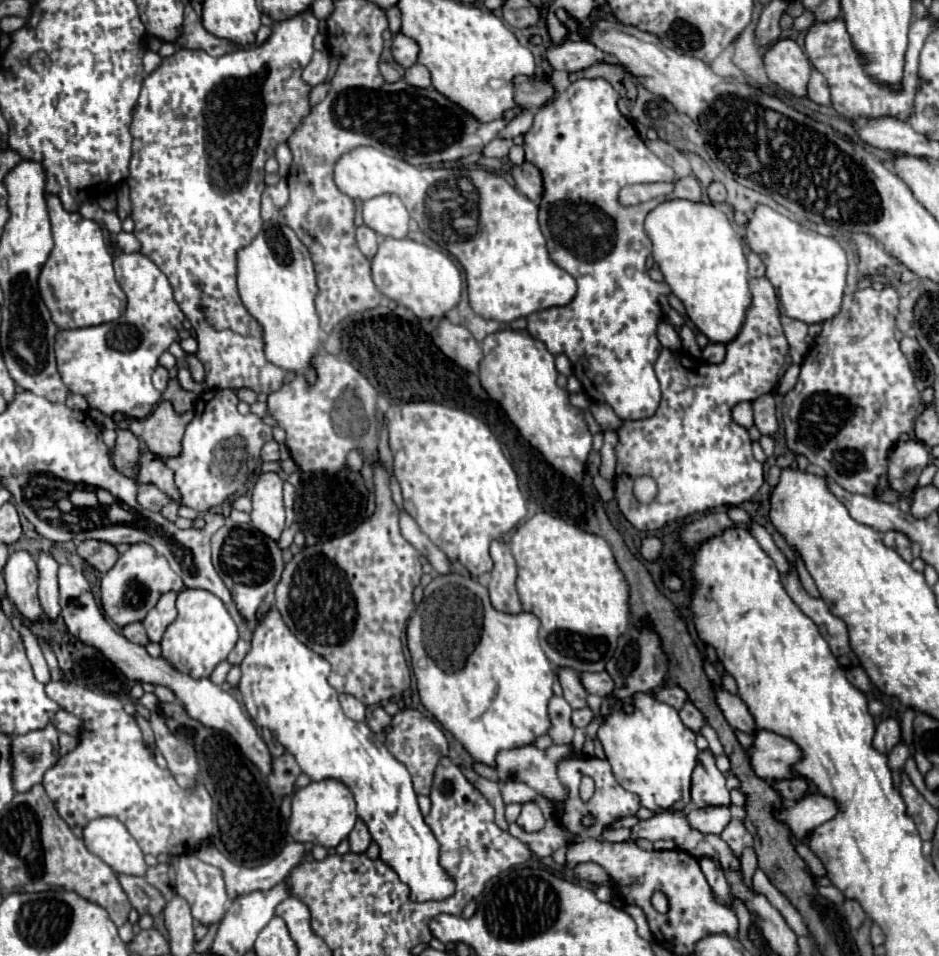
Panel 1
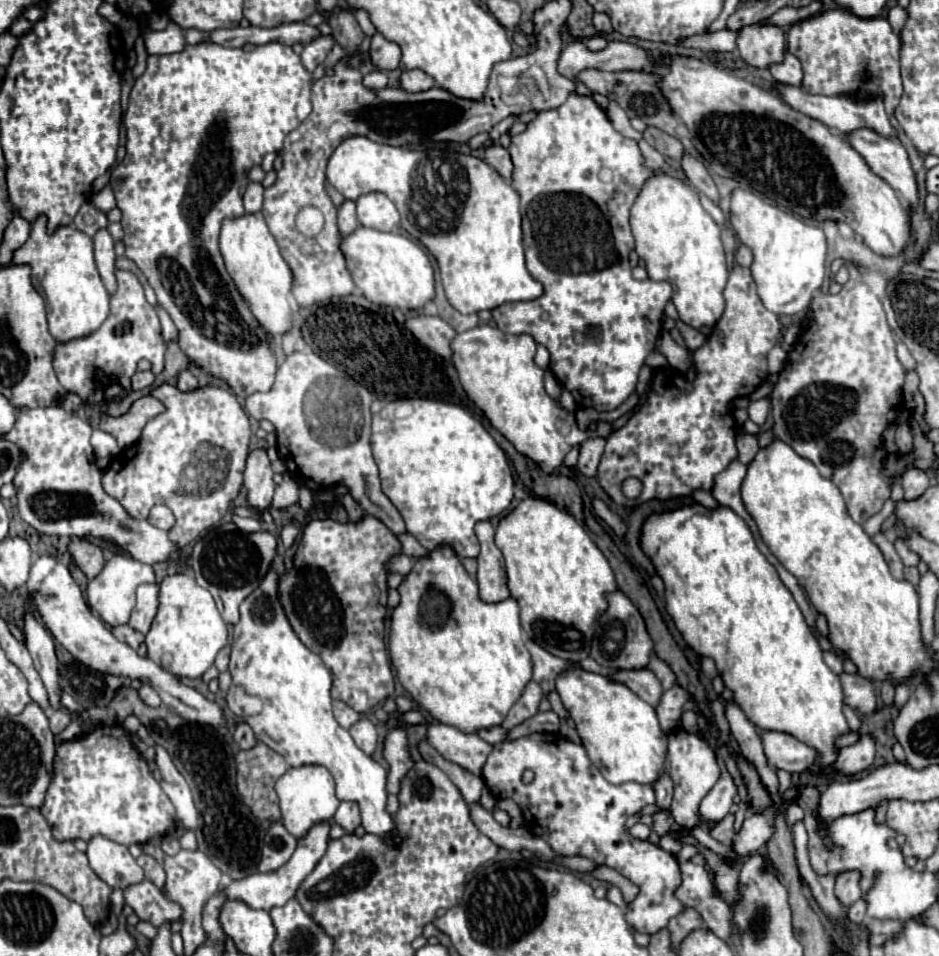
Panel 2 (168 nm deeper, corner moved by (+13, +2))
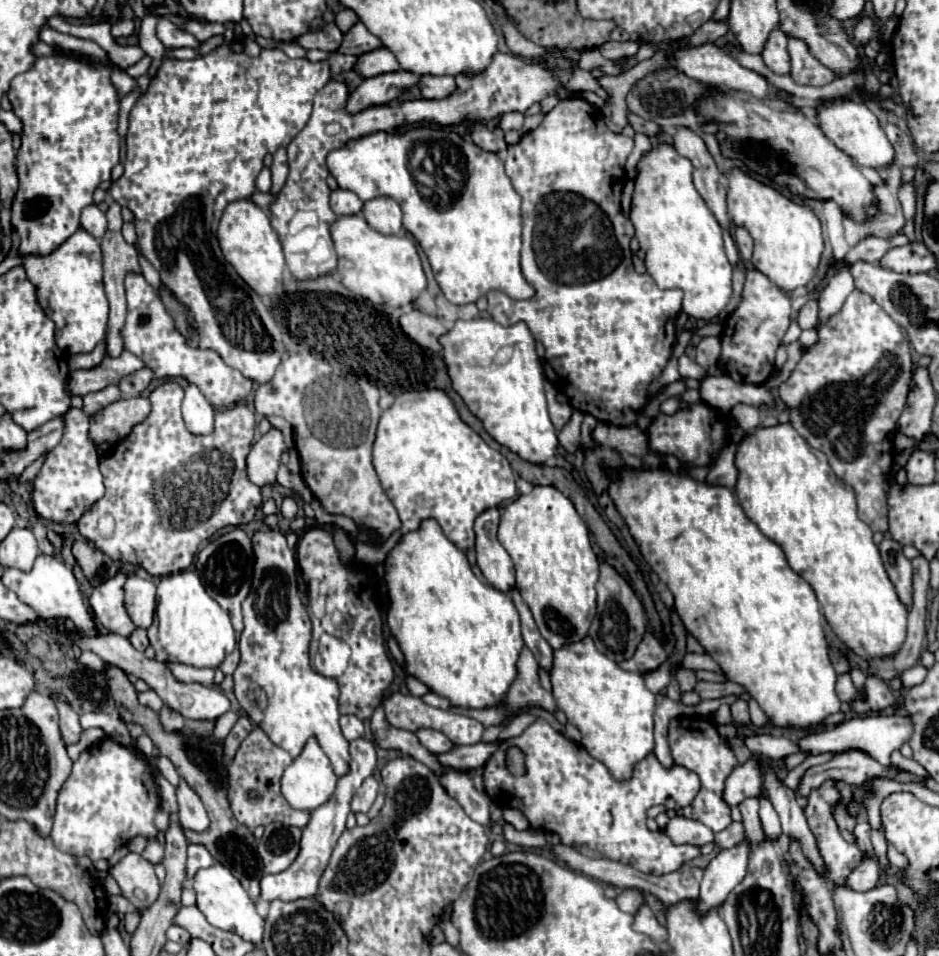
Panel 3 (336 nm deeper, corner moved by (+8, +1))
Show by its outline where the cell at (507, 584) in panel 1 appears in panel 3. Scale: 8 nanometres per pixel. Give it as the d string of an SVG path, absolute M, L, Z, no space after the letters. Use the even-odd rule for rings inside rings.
M487 509L475 519L477 565L487 583L503 593L515 589L515 569L509 553L497 541L499 509Z

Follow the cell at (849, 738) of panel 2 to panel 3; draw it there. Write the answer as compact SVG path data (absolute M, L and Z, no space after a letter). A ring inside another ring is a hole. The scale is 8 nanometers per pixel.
M871 715L871 717L853 717L847 719L835 727L829 727L821 731L819 735L807 735L797 741L799 751L805 755L821 755L821 753L843 753L851 749L861 749L875 757L881 765L891 763L891 753L899 749L903 743L907 743L911 737L911 723L907 717L897 717L897 715Z

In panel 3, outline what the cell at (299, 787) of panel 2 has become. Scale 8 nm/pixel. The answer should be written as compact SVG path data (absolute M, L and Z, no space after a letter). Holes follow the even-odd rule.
M309 739L301 755L295 757L293 763L283 773L283 779L281 779L283 797L297 811L315 811L317 807L327 803L327 799L331 799L331 795L335 793L335 787L337 787L337 777L331 769L329 757L323 753L323 749L315 739Z

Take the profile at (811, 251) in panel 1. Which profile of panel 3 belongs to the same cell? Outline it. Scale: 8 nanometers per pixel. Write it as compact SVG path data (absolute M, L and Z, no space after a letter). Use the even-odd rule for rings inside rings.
M733 171L729 175L727 205L733 225L745 227L755 241L751 259L753 267L767 275L781 291L791 293L805 287L817 275L825 243L821 235L821 221L809 207L795 205L775 189L761 185L741 171Z

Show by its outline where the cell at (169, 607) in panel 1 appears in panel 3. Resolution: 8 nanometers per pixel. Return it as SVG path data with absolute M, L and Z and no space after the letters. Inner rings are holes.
M129 575L125 583L125 607L137 627L149 629L155 617L157 597L155 583L141 579L137 575Z

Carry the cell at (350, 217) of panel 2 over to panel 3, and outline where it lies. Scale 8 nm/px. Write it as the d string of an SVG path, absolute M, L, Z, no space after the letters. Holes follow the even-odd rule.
M337 189L337 191L331 193L331 209L335 211L337 217L357 215L363 209L363 201L355 193L351 193L351 191Z

